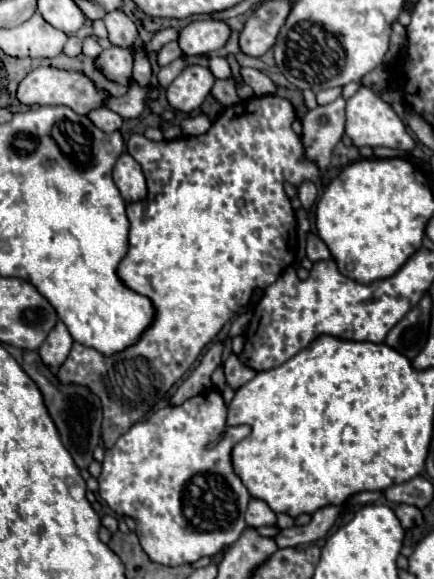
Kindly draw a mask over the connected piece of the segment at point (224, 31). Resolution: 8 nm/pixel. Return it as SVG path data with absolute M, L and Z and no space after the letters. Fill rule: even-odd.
M194 21L180 31L180 49L184 55L210 55L226 45L230 27L224 21Z

